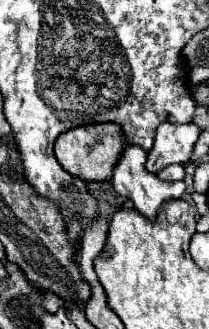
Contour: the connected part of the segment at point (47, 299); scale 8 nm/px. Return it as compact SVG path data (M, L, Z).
M43 291L41 307L43 307L47 313L57 313L61 305L63 305L63 299L61 299L61 297L57 297L57 295L51 293L51 291Z

